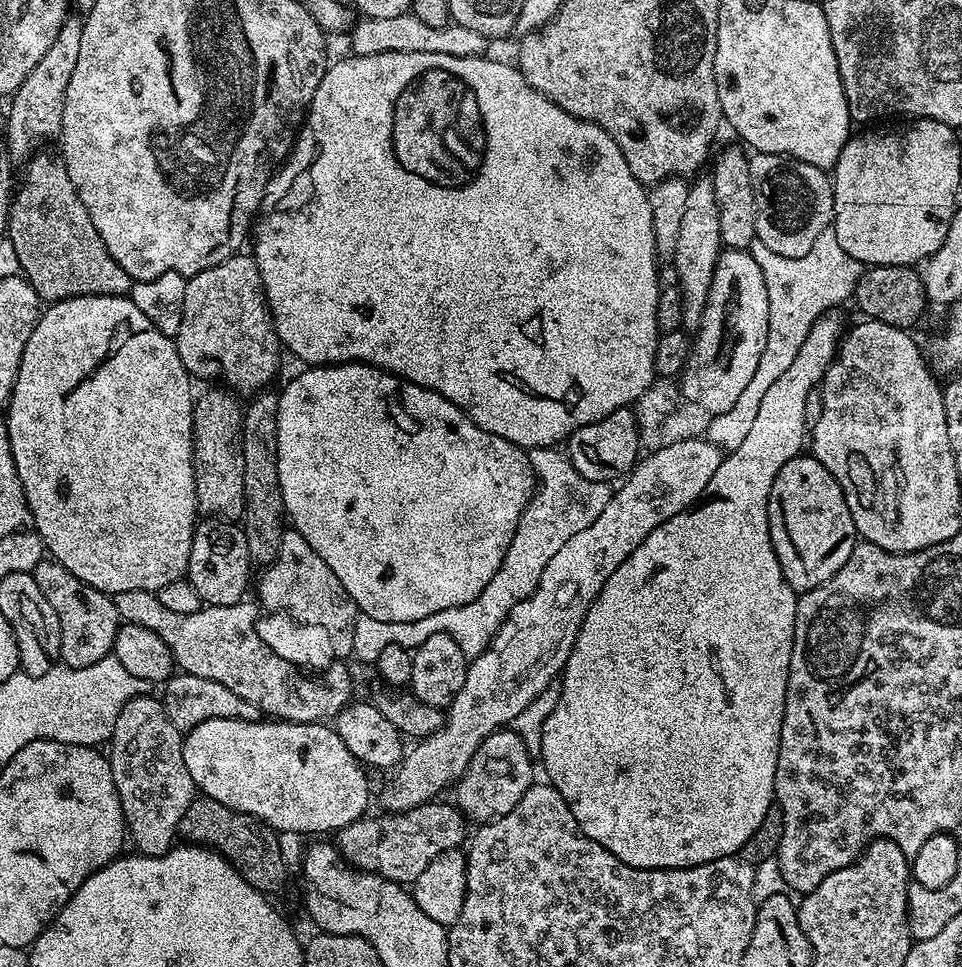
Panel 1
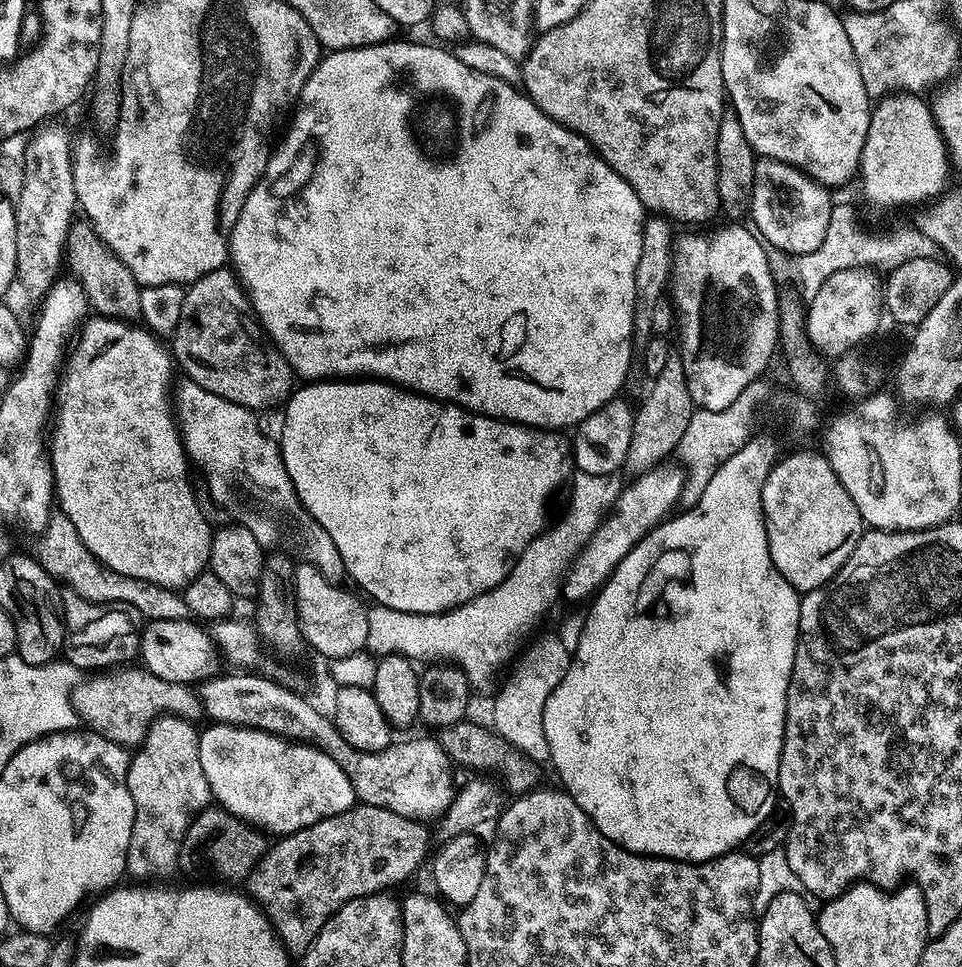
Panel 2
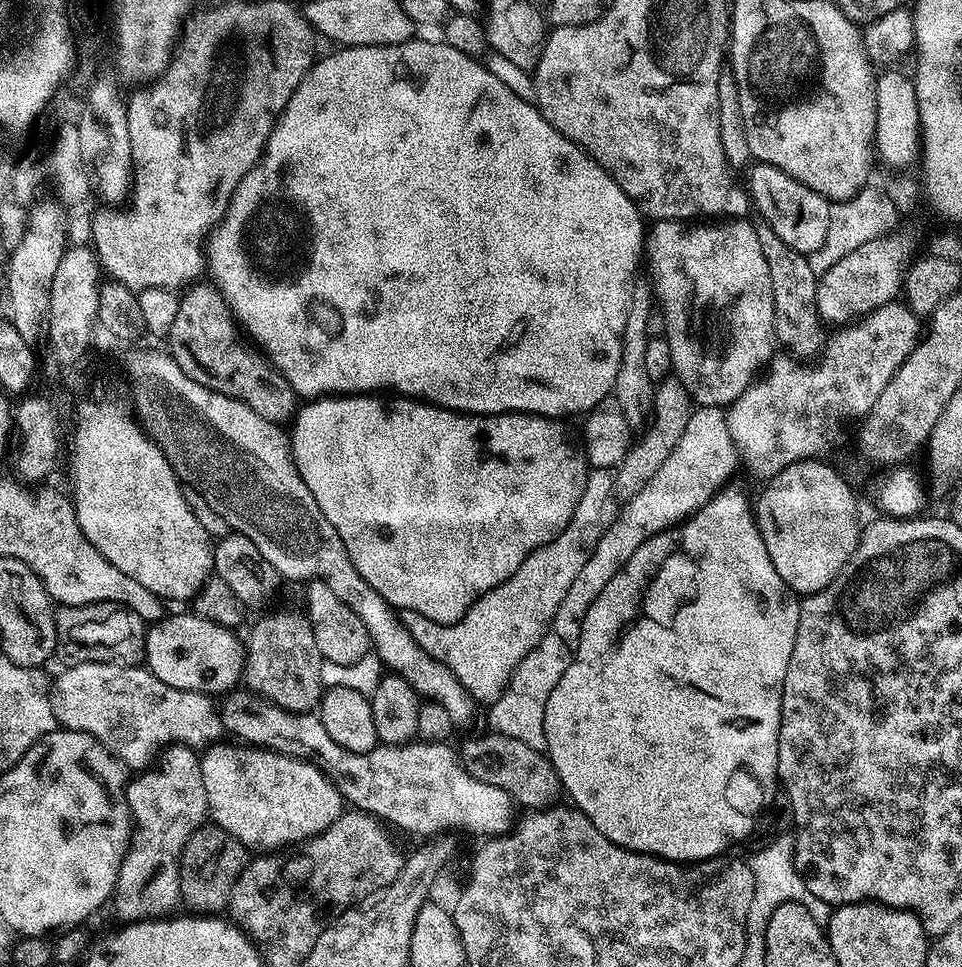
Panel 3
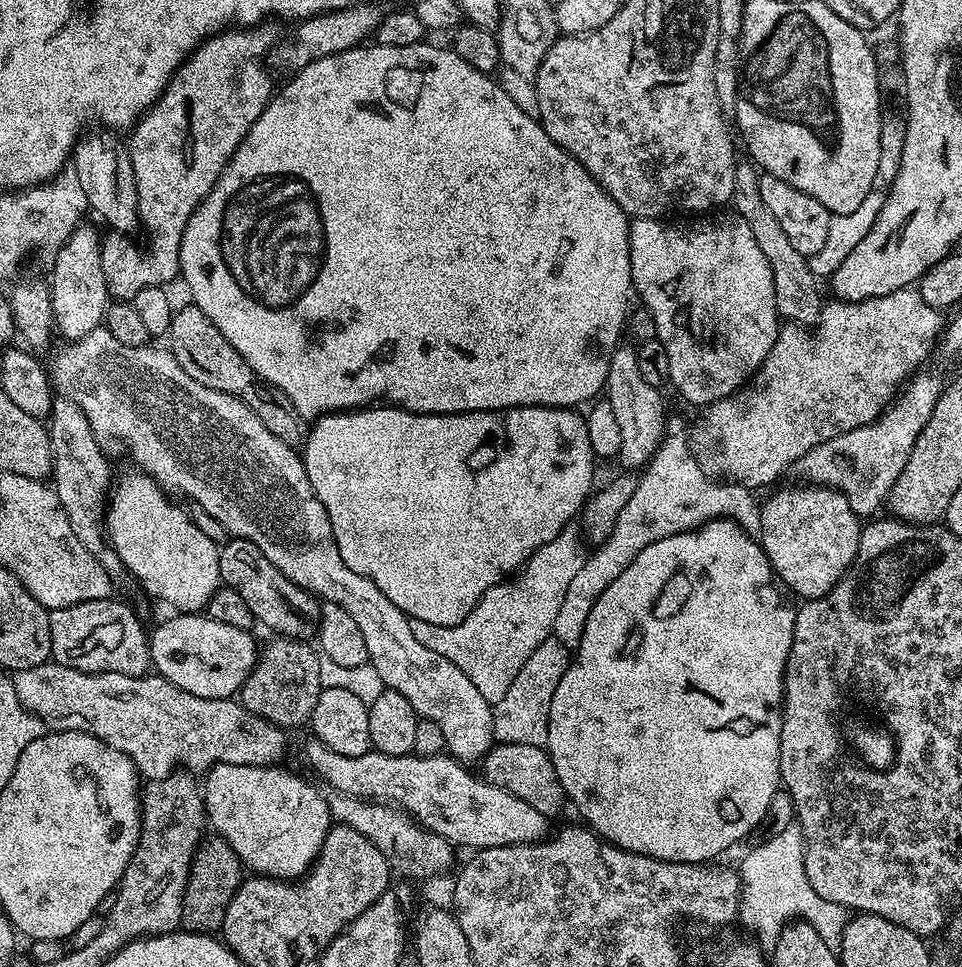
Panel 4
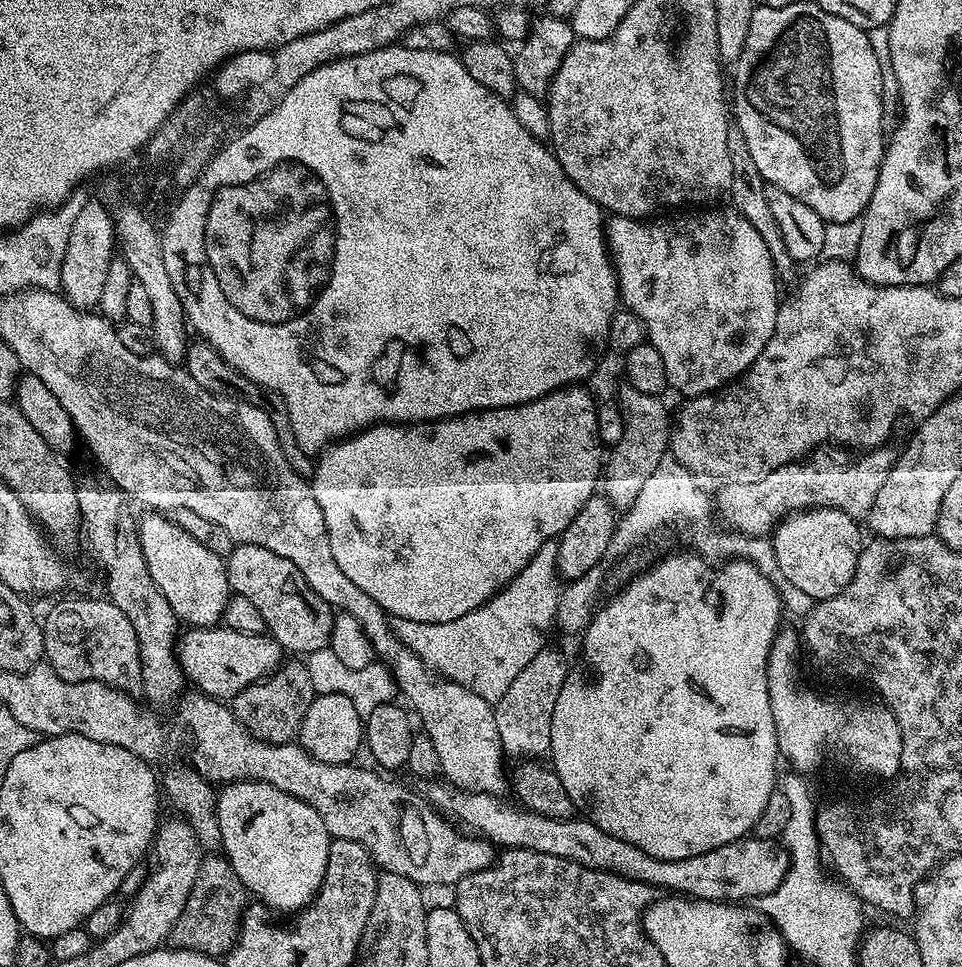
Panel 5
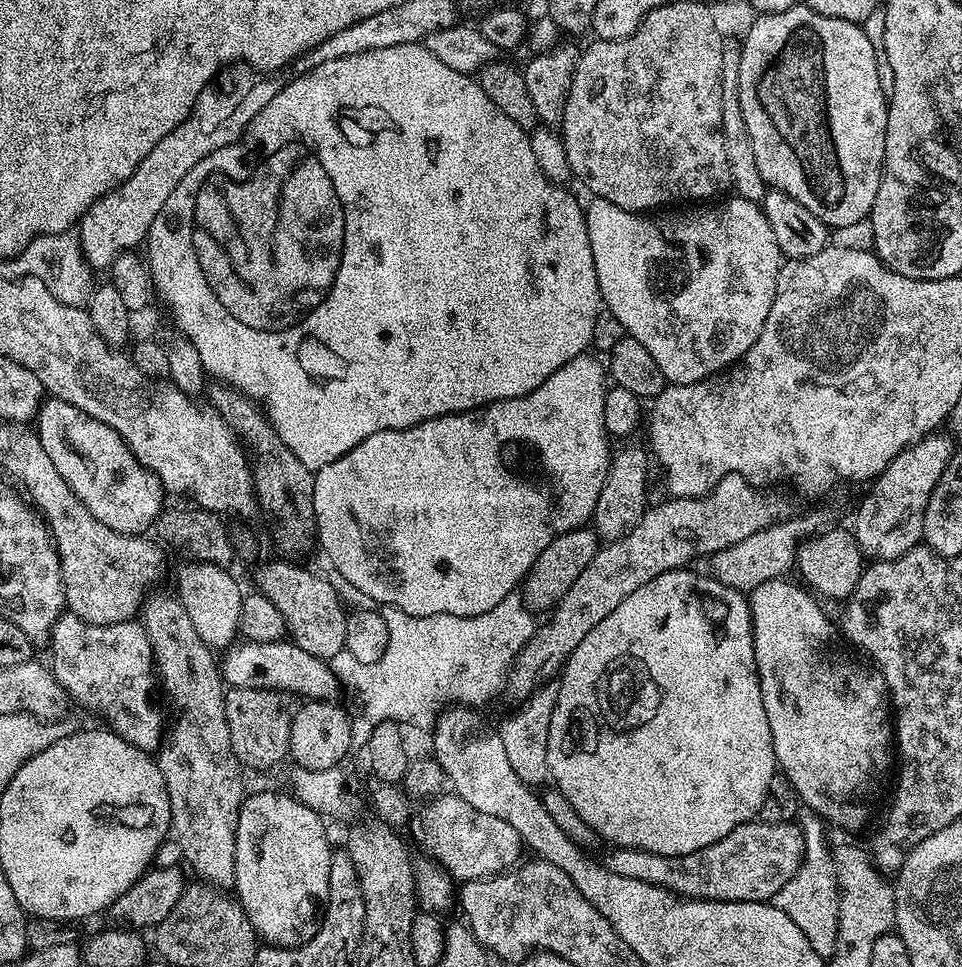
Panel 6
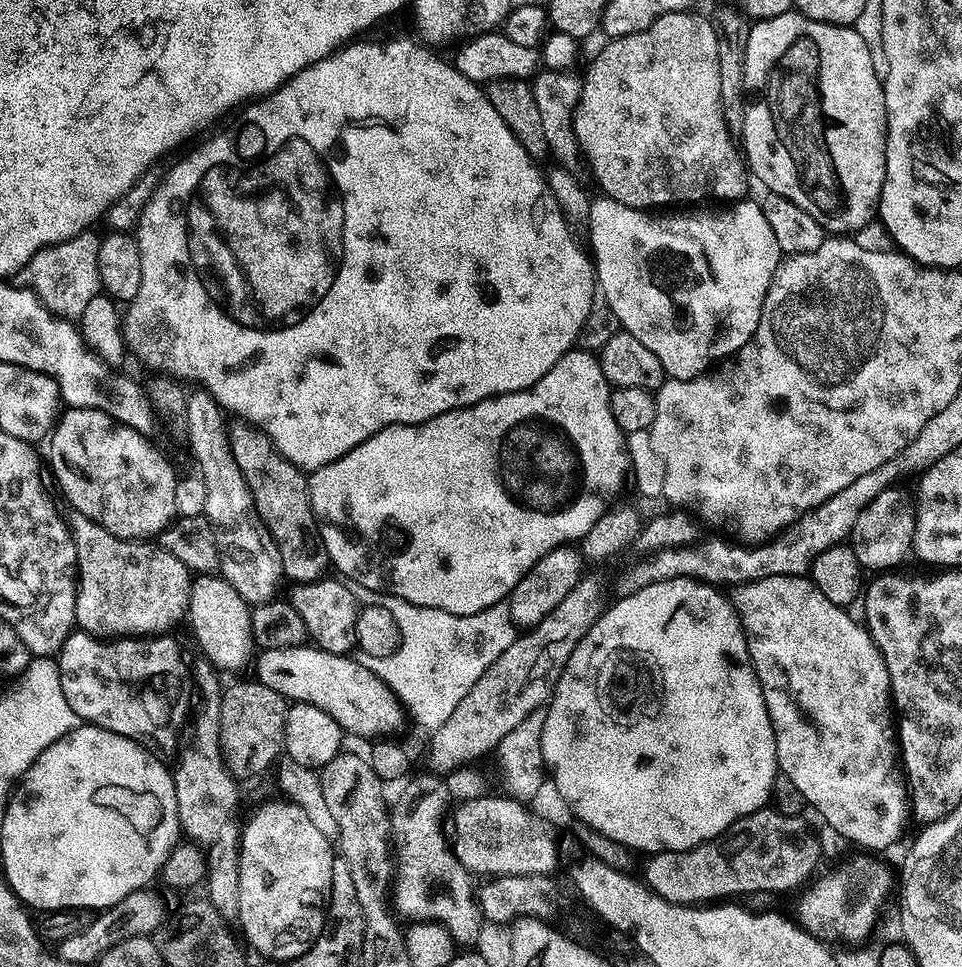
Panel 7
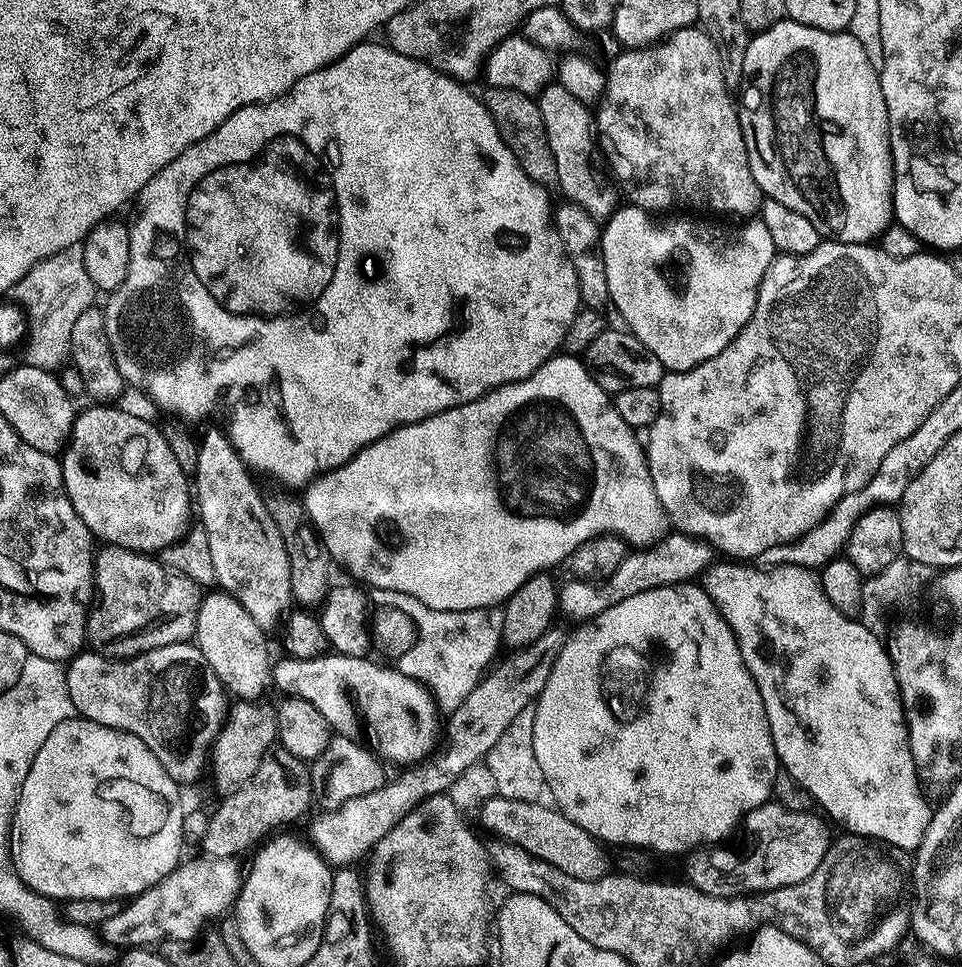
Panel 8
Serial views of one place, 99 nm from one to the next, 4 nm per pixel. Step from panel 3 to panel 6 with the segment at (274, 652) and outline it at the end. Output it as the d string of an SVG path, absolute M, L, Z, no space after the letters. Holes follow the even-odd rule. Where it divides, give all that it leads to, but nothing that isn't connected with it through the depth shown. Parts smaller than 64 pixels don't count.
M228 688L224 693L226 726L230 726L233 757L248 768L272 768L290 756L290 726L298 700L293 693L269 688Z

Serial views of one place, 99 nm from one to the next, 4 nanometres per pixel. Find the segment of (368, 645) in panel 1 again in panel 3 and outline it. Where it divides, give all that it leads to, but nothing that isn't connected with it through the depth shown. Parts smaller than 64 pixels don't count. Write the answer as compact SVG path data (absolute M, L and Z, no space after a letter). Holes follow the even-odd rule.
M592 468L582 490L582 502L578 502L578 510L574 510L574 518L570 518L566 530L554 542L546 542L546 546L534 550L502 586L494 586L494 590L482 594L458 622L439 624L417 612L403 613L403 628L418 647L449 668L477 705L490 706L502 698L518 662L548 635L558 605L566 598L566 590L578 578L578 570L590 562L590 554L594 554L602 534L617 515L615 490L616 482L609 469Z

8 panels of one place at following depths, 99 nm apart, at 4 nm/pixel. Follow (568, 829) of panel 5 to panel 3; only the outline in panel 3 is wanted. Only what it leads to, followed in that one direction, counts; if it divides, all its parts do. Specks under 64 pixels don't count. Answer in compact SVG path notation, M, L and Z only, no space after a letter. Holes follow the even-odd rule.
M233 690L221 700L224 701L219 701L218 704L220 722L223 731L232 735L229 737L253 748L269 748L271 752L280 752L284 756L296 756L299 760L307 760L316 768L323 768L325 776L355 811L368 812L377 820L387 822L393 829L401 828L404 832L413 832L420 836L416 838L431 838L442 832L466 828L470 832L477 832L480 838L491 838L502 836L513 827L514 801L510 794L472 777L458 759L457 749L451 748L451 743L411 742L377 746L368 752L355 752L346 750L346 746L338 746L338 742L334 742L334 738L326 734L326 726L322 726L315 711L291 712L272 704L264 696L247 690Z

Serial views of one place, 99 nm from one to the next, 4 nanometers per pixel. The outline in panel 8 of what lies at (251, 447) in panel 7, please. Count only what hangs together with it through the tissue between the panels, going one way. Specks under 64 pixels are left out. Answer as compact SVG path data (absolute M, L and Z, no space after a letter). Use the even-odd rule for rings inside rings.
M276 496L267 501L270 518L274 518L274 526L278 526L278 534L282 534L282 542L286 546L286 558L290 558L290 590L293 601L301 609L316 610L328 597L330 581L328 581L328 564L330 557L324 548L316 529L312 527L307 511L299 499L290 500L286 496Z

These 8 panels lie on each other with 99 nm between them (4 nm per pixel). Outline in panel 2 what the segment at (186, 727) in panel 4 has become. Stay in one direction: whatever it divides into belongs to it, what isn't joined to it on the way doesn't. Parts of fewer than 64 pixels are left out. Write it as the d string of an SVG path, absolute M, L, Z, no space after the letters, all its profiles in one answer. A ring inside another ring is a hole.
M129 667L115 671L113 674L102 674L100 678L82 682L72 693L72 702L81 721L84 720L91 731L102 734L115 744L125 746L139 745L149 725L157 714L181 716L183 720L193 722L201 719L200 702L193 689L187 684L166 682L153 672Z

